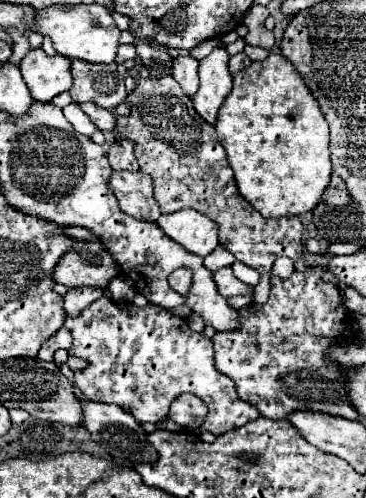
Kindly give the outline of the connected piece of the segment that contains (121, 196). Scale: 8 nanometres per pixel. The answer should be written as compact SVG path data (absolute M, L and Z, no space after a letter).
M112 171L108 177L108 185L114 191L120 209L134 219L146 219L146 221L158 221L160 207L152 195L152 181L146 177L146 173L136 171Z

